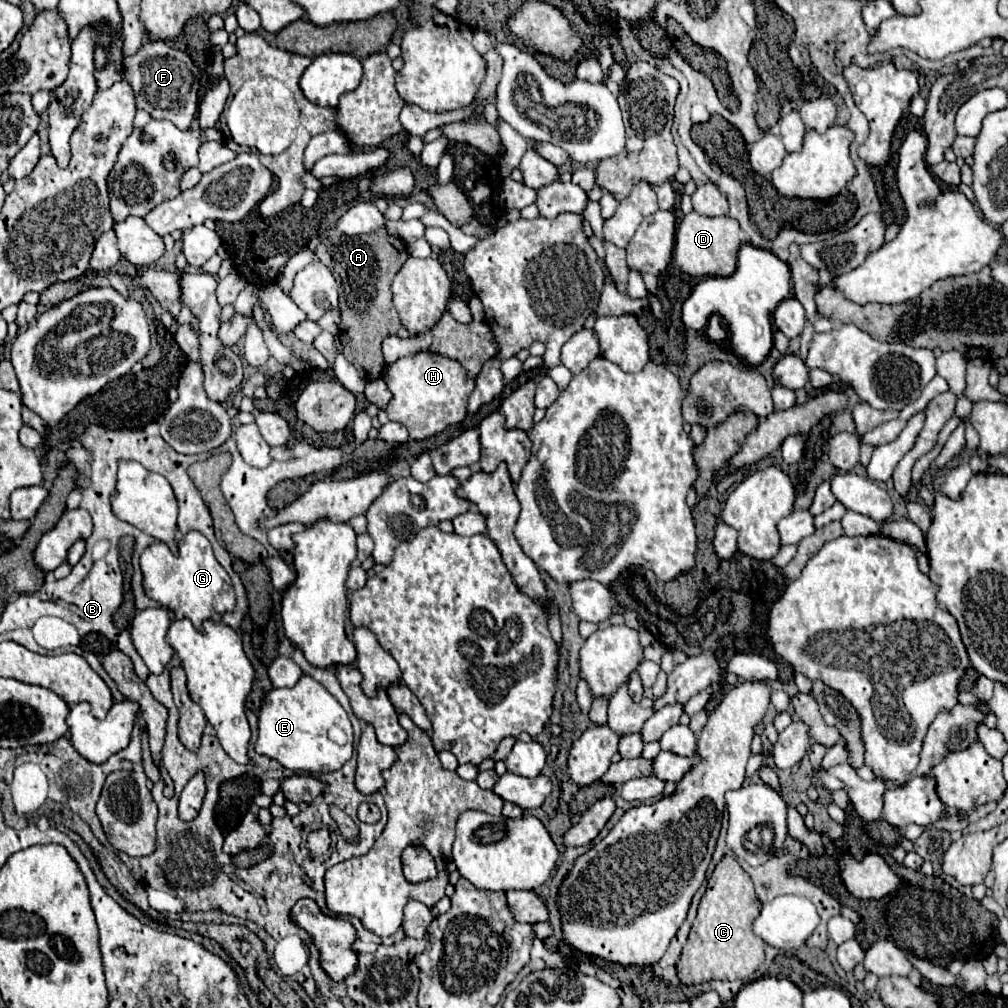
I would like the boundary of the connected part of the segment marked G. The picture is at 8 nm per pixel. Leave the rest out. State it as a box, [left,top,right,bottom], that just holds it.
[141,532,235,628]

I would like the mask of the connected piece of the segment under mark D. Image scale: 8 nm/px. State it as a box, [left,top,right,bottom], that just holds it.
[675,212,743,276]

